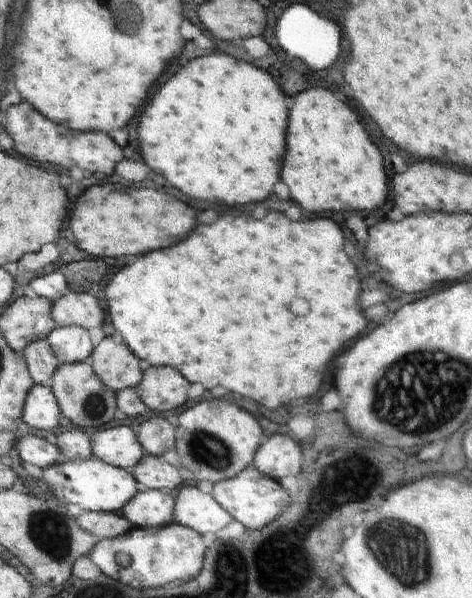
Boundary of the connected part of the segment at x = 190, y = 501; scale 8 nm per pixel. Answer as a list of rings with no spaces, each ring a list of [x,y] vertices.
[[[186,485],[180,489],[174,501],[174,519],[182,526],[188,526],[202,536],[216,534],[232,516],[213,497],[197,486]]]

